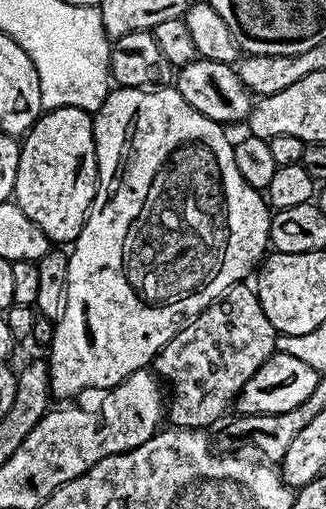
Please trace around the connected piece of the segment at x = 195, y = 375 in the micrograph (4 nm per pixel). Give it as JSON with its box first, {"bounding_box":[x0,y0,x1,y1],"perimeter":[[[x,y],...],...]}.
{"bounding_box":[153,283,277,430],"perimeter":[[[250,283],[234,284],[229,290],[225,290],[225,294],[221,294],[218,300],[214,300],[205,311],[199,312],[196,316],[192,316],[176,334],[170,342],[167,343],[158,356],[153,361],[153,368],[156,373],[169,385],[169,420],[176,428],[198,428],[200,430],[210,429],[210,424],[215,424],[227,412],[227,407],[232,407],[233,402],[238,401],[239,391],[245,386],[245,382],[249,382],[249,378],[253,378],[253,374],[257,374],[257,370],[269,357],[276,355],[277,352],[277,333],[275,327],[269,322],[269,318],[265,318],[265,310],[261,310],[261,302],[259,301],[259,293],[254,287],[250,288]]]}

